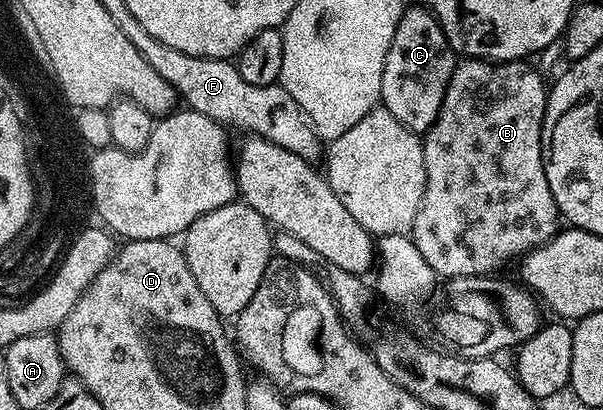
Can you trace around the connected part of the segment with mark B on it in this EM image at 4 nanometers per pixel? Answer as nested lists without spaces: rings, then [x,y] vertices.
[[[464,58],[456,62],[453,77],[449,77],[449,85],[445,89],[445,101],[441,101],[441,113],[437,113],[437,121],[422,136],[425,161],[425,189],[421,197],[420,208],[417,209],[416,220],[413,221],[410,238],[418,252],[429,263],[439,277],[444,280],[457,277],[473,277],[474,275],[494,276],[506,263],[514,264],[522,260],[533,249],[547,243],[556,235],[561,227],[561,216],[553,201],[553,193],[549,193],[549,181],[545,181],[545,169],[541,157],[541,133],[543,118],[547,108],[548,84],[530,67],[530,62],[492,63],[489,59]]]

